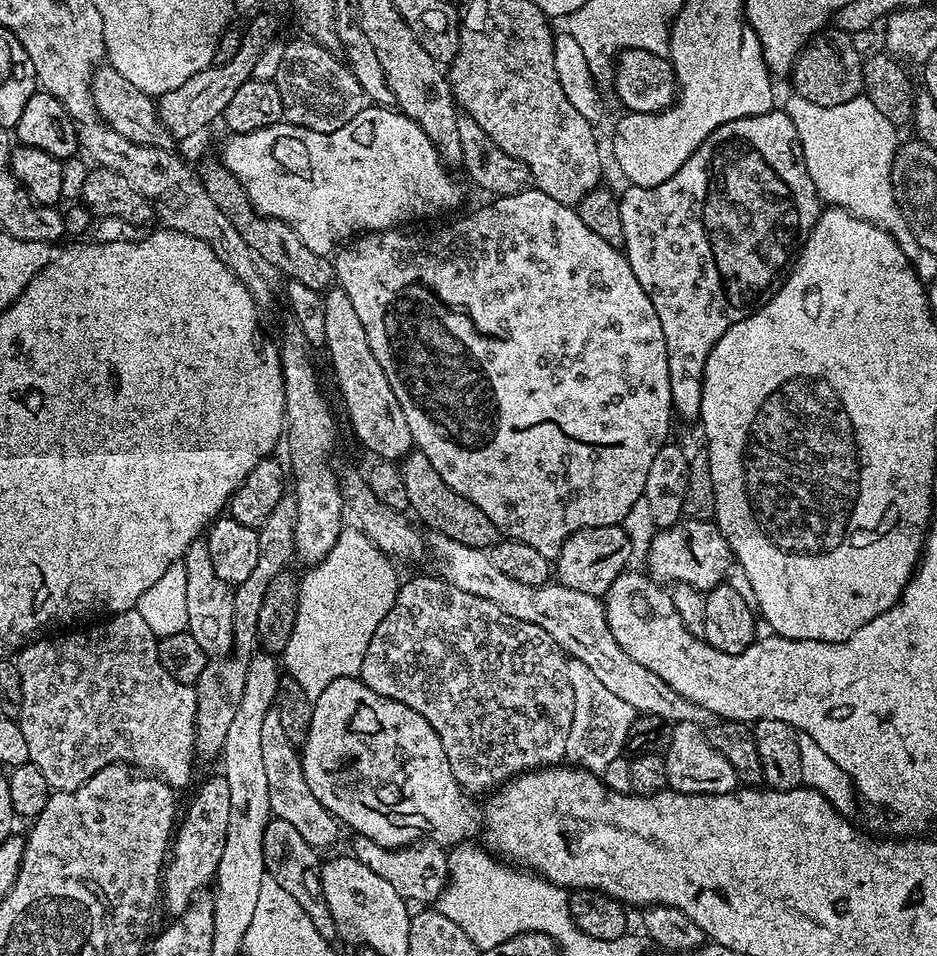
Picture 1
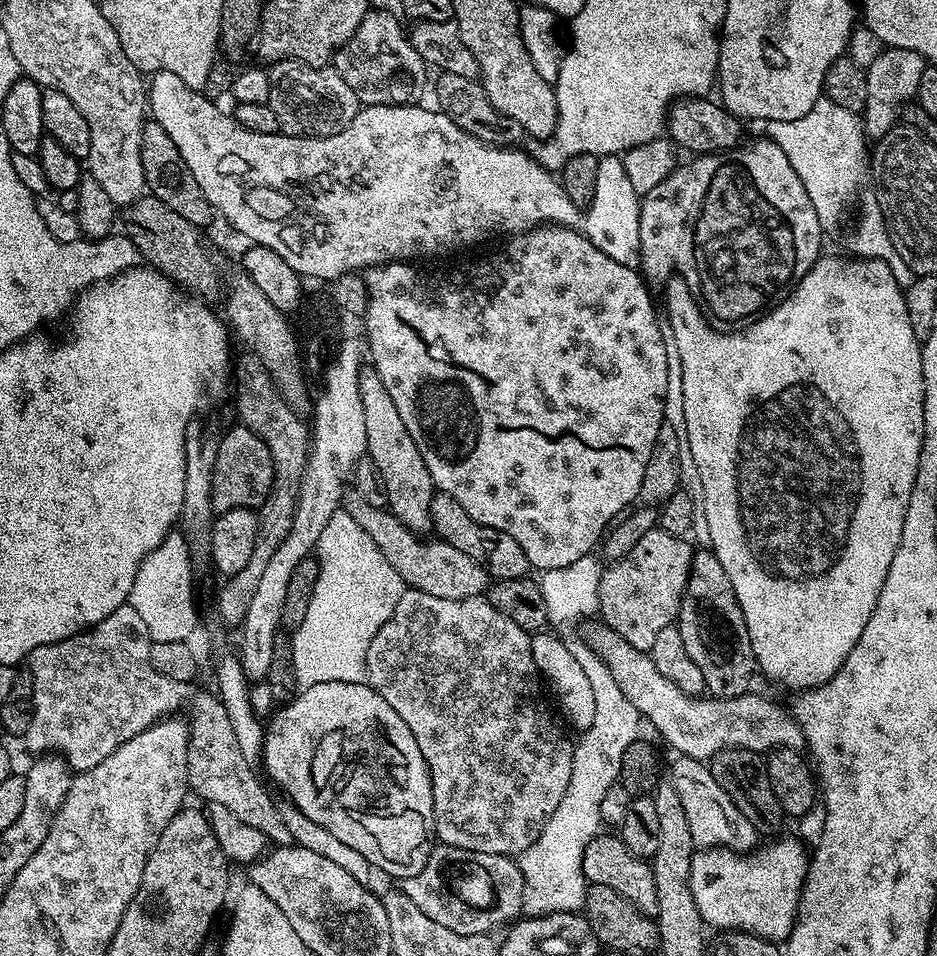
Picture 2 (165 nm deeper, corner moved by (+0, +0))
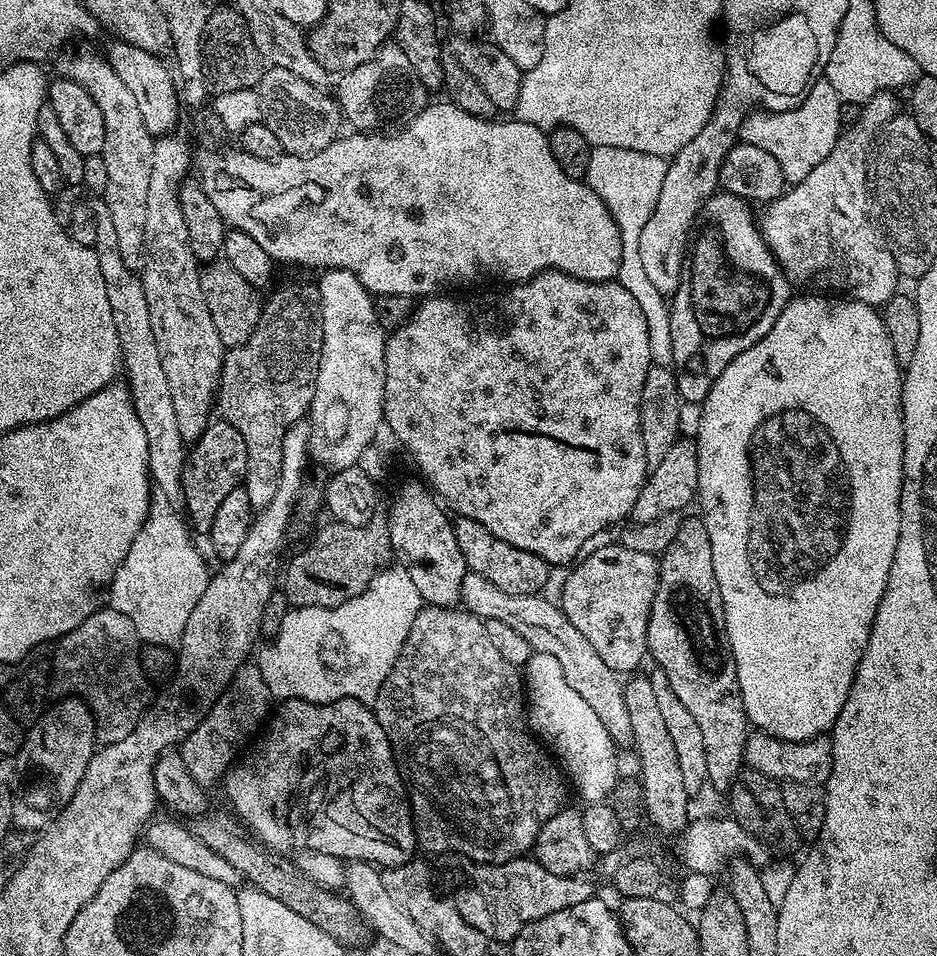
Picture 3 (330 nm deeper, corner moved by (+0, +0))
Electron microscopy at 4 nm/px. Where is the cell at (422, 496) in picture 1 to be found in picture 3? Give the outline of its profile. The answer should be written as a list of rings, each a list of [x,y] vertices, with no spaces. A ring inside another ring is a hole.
[[[456,516],[452,525],[454,538],[458,538],[458,550],[462,550],[462,558],[466,558],[469,572],[482,574],[482,578],[494,582],[509,594],[543,593],[550,575],[548,565],[538,554],[530,554],[530,550],[518,550],[518,546],[510,546],[510,542],[502,542],[482,522],[474,522],[474,518]]]

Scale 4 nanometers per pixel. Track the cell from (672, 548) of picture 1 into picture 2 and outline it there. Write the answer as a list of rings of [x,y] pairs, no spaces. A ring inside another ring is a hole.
[[[658,526],[642,534],[629,553],[611,561],[600,573],[598,616],[602,623],[626,638],[630,646],[648,652],[658,633],[680,615],[693,551],[693,545],[685,537],[663,532]]]

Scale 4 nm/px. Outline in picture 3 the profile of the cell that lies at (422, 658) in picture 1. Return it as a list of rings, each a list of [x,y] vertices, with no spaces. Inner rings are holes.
[[[437,604],[421,607],[420,613],[414,618],[414,626],[402,646],[398,662],[394,662],[386,682],[376,695],[374,711],[378,722],[388,733],[388,739],[398,749],[406,765],[412,819],[416,825],[416,838],[421,849],[429,848],[432,852],[457,852],[455,854],[457,857],[476,860],[480,864],[502,864],[523,857],[527,853],[524,851],[527,848],[529,851],[535,845],[544,824],[550,822],[550,818],[554,818],[554,814],[565,807],[565,777],[557,761],[549,755],[545,745],[533,735],[526,723],[526,685],[522,679],[521,669],[506,662],[506,658],[502,658],[502,653],[494,646],[494,642],[490,642],[490,634],[486,634],[484,621],[463,607],[443,608]]]

